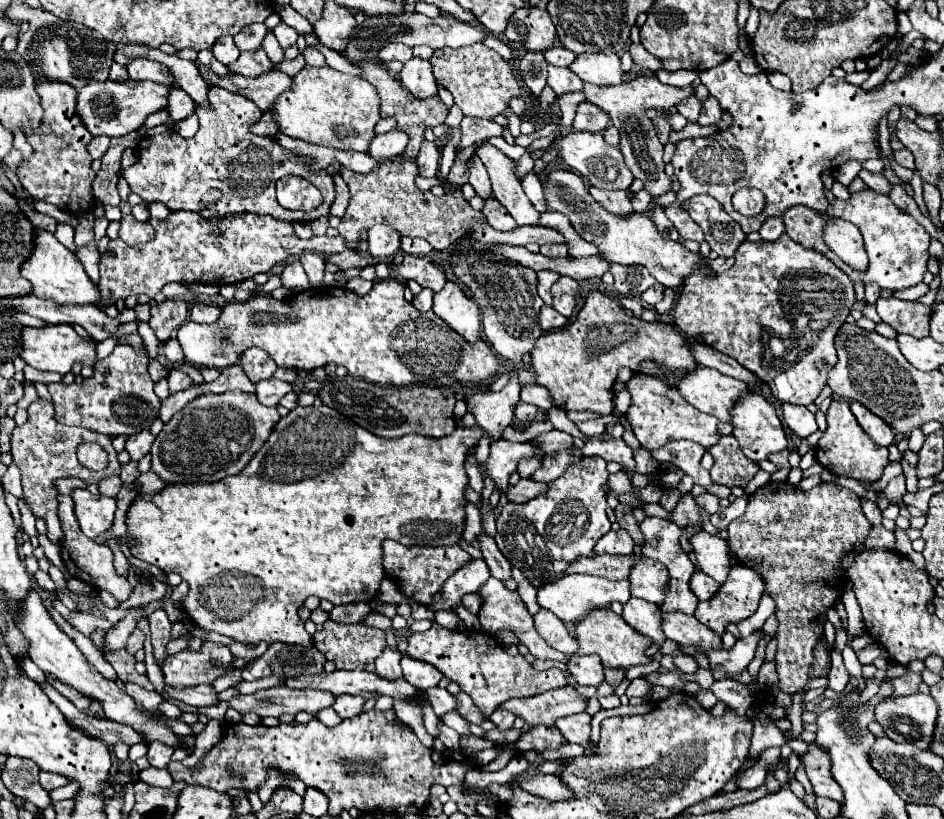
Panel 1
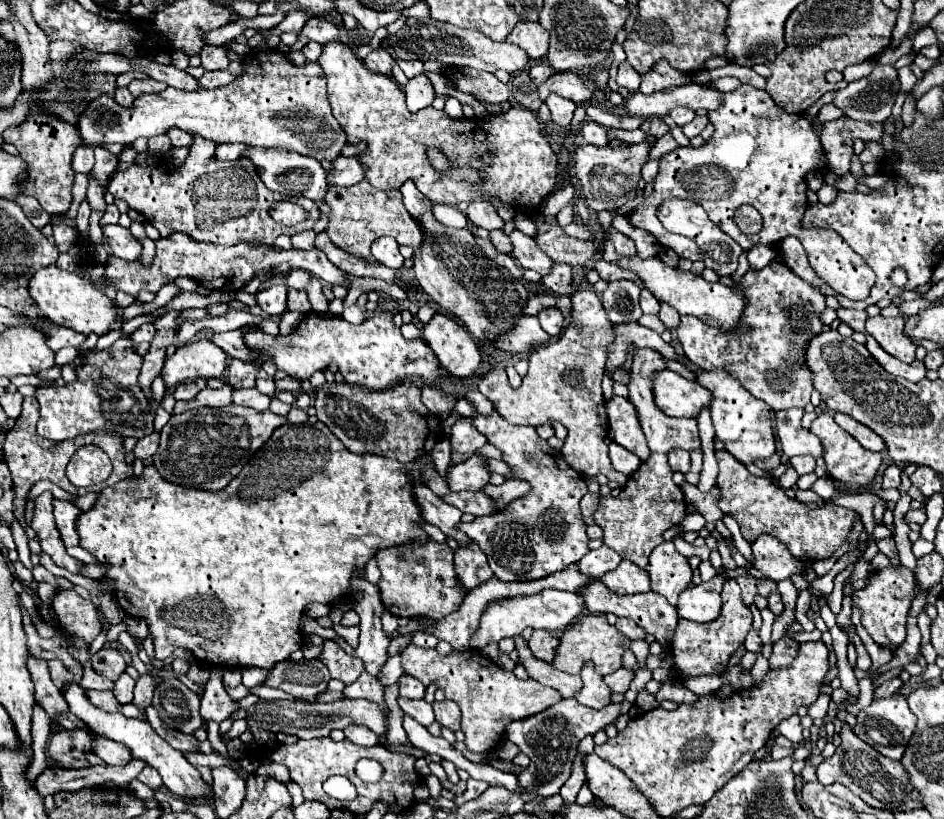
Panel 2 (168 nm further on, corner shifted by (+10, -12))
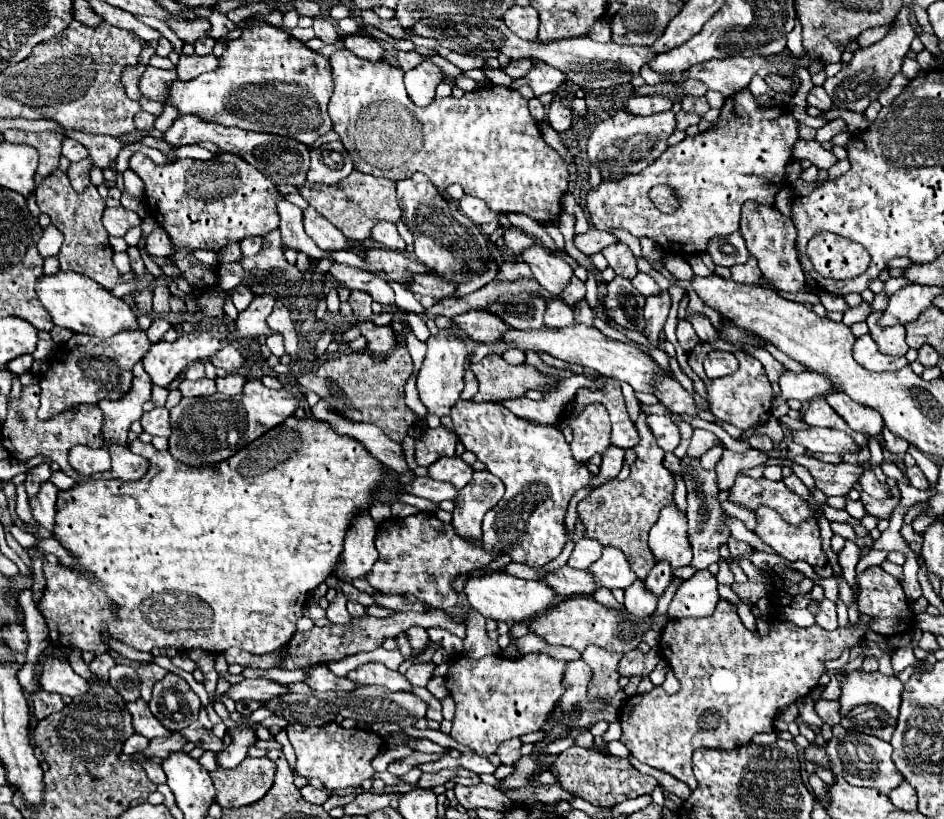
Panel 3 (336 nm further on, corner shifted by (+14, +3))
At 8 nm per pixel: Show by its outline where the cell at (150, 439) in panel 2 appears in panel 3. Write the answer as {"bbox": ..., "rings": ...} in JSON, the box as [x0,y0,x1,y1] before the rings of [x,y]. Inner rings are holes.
{"bbox":[141,408,171,436],"rings":[[[153,408],[151,412],[145,412],[141,418],[143,430],[151,436],[169,436],[171,424],[169,424],[169,410],[167,408]]]}

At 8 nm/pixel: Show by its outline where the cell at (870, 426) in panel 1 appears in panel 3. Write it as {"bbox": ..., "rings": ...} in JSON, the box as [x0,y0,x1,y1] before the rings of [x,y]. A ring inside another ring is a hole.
{"bbox":[825,392,883,436],"rings":[[[831,392],[825,396],[829,406],[857,432],[863,432],[867,436],[879,436],[883,428],[883,418],[879,412],[873,412],[873,408],[857,404],[851,400],[845,392]]]}

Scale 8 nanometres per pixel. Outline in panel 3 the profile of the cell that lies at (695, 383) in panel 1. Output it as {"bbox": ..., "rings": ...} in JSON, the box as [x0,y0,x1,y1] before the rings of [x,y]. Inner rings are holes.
{"bbox":[501,324,661,392],"rings":[[[573,324],[565,328],[541,328],[541,330],[509,330],[505,332],[505,336],[501,336],[501,342],[509,344],[511,348],[523,350],[523,352],[535,352],[535,354],[543,352],[567,364],[579,364],[585,368],[593,368],[601,376],[627,382],[633,390],[639,390],[639,392],[653,392],[651,382],[657,378],[657,370],[661,370],[653,362],[653,358],[645,356],[635,346],[607,338],[597,328],[585,326],[585,324]]]}

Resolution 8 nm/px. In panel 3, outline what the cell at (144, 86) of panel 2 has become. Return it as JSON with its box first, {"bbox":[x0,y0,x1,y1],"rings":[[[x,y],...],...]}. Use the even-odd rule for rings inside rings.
{"bbox":[139,66,177,104],"rings":[[[147,66],[145,74],[141,76],[141,82],[139,82],[141,94],[149,100],[157,100],[157,102],[165,104],[165,100],[169,96],[169,84],[175,78],[177,78],[177,70],[159,70],[159,68]]]}

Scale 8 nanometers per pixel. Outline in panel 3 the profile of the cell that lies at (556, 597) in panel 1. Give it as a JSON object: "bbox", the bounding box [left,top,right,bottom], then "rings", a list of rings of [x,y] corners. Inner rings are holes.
{"bbox":[463,572,555,622],"rings":[[[493,572],[493,574],[487,574],[487,576],[479,576],[479,578],[469,578],[465,582],[465,588],[463,588],[469,604],[485,618],[491,618],[491,620],[497,620],[497,622],[523,622],[527,618],[533,618],[537,614],[543,614],[551,602],[555,600],[555,592],[539,582],[539,580],[519,580],[511,574],[505,574],[505,572]]]}

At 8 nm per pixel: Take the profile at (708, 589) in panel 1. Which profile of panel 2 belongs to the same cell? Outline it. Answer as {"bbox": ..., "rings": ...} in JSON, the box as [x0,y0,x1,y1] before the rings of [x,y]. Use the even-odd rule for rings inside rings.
{"bbox":[677,575,723,623],"rings":[[[717,575],[707,583],[693,585],[679,595],[677,613],[681,619],[693,619],[699,623],[707,623],[717,619],[721,611],[721,585],[723,577]]]}

